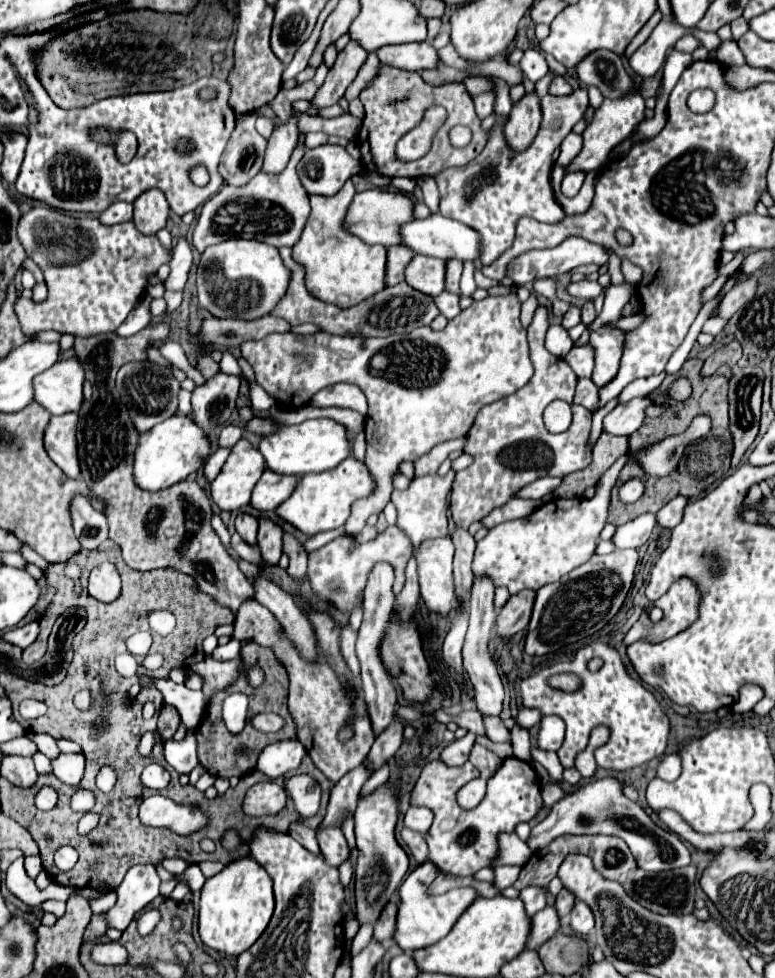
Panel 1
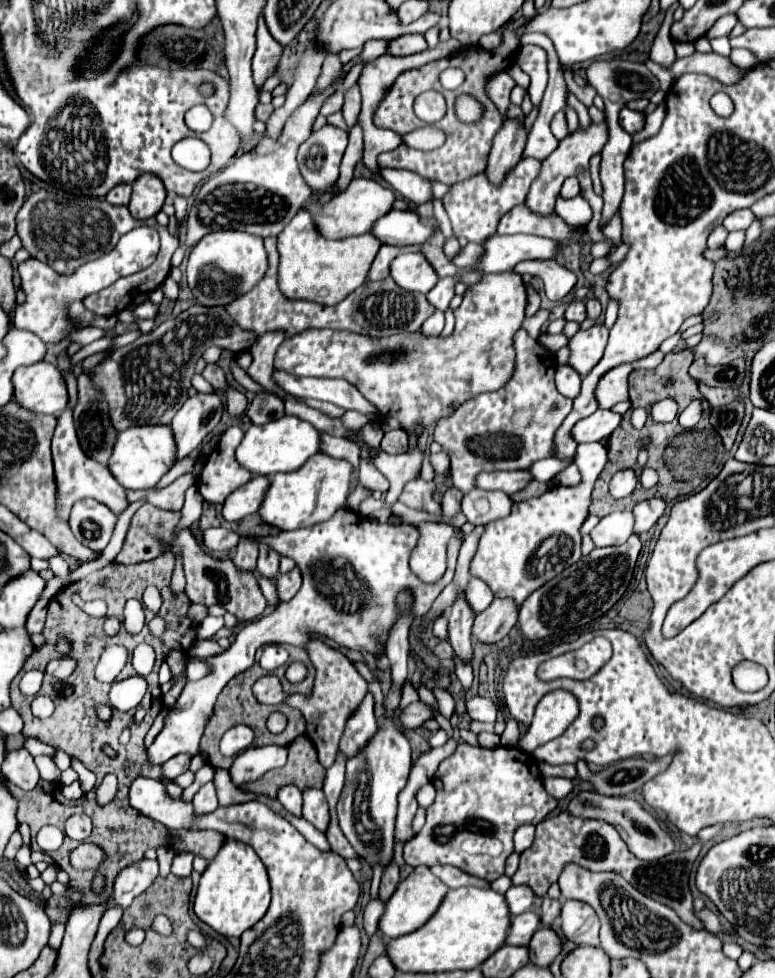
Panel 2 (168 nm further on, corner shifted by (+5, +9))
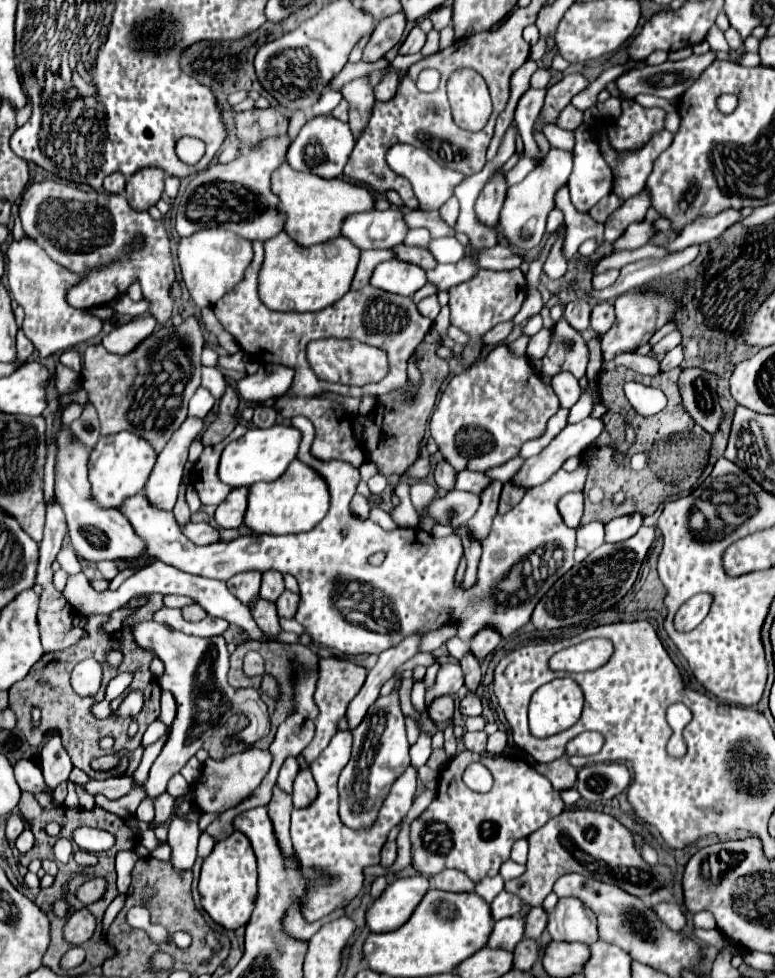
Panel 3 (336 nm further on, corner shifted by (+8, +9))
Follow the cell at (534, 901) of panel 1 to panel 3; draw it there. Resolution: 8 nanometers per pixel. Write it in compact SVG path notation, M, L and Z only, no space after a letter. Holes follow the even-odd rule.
M508 891L498 893L498 897L490 903L494 921L504 919L504 917L512 917L512 915L520 913L520 907L522 907L522 899L514 897L514 893L508 893Z

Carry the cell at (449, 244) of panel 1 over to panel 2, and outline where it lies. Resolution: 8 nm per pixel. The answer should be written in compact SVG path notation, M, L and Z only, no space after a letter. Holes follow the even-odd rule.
M407 209L407 211L389 211L385 217L379 217L373 223L371 233L385 245L423 245L433 235L435 227L437 227L435 219L421 217L415 211Z

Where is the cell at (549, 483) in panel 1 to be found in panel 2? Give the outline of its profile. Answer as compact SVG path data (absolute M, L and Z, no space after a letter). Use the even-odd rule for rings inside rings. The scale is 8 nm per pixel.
M489 471L475 477L475 487L485 491L503 491L507 495L523 489L531 481L527 471Z

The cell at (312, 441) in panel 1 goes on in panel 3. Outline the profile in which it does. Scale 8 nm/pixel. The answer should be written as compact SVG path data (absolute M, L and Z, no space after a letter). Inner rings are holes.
M274 425L270 429L248 429L244 437L226 445L220 459L220 479L230 487L250 487L258 481L278 479L298 455L302 433L292 425Z

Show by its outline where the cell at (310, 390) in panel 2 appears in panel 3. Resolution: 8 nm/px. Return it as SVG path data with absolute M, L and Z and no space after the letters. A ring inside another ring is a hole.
M260 365L254 375L246 375L238 381L238 393L246 401L268 401L272 397L288 393L292 387L294 371L284 365Z

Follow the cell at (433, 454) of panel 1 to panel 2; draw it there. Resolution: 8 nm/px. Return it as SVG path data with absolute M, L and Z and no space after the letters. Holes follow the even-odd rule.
M419 447L413 453L401 453L401 455L387 455L381 451L375 457L375 467L387 477L391 483L389 491L385 493L385 507L381 509L385 515L391 513L391 505L397 501L403 485L415 477L415 473L421 469L421 451Z

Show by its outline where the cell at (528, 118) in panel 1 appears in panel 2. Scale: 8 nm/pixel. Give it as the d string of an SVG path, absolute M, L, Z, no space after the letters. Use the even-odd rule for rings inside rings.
M509 119L493 139L493 149L489 153L487 163L487 177L493 185L501 185L505 181L505 175L515 169L515 165L521 159L521 153L525 149L527 133L525 127L513 119Z

